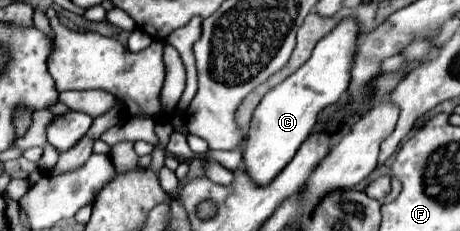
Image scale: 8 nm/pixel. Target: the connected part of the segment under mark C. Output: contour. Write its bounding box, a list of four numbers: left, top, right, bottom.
[243,18,359,184]

